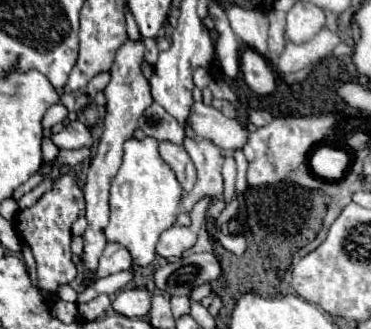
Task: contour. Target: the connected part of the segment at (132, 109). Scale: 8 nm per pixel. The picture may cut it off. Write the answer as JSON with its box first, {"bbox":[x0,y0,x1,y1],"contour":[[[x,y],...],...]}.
{"bbox":[83,41,153,273],"contour":[[[127,41],[115,57],[115,63],[111,67],[111,81],[105,87],[105,97],[107,97],[107,115],[105,115],[105,129],[103,135],[99,139],[99,145],[95,149],[95,155],[91,159],[91,167],[87,173],[87,183],[83,187],[85,193],[85,201],[87,201],[87,229],[83,233],[85,239],[85,255],[83,255],[83,263],[87,273],[95,273],[97,269],[97,261],[107,245],[107,239],[103,235],[105,225],[109,223],[109,183],[113,179],[113,175],[117,173],[119,165],[121,165],[121,147],[125,143],[125,139],[131,137],[131,133],[137,127],[137,119],[143,115],[143,111],[153,103],[151,93],[149,93],[149,83],[141,73],[141,61],[143,61],[143,43],[133,43]]]}

